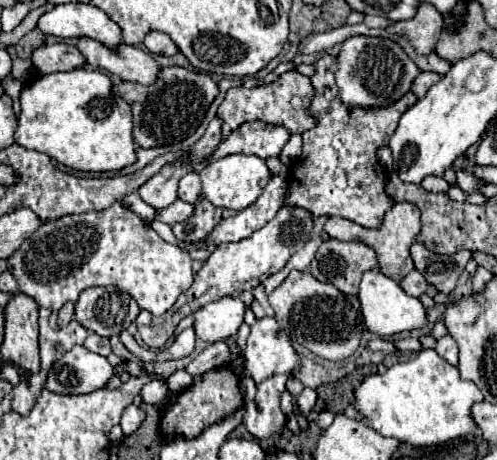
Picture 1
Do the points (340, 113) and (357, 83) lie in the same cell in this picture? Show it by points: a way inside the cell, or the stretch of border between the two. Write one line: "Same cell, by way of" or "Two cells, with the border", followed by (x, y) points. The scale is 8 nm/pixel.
Two cells, with the border (337, 57), (338, 70), (336, 71), (335, 78), (343, 104), (365, 108), (388, 106), (394, 104), (399, 98), (402, 98), (410, 91)

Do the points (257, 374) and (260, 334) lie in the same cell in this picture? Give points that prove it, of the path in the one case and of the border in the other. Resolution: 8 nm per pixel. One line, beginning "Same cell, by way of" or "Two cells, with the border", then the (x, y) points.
Same cell, by way of (256, 350)

